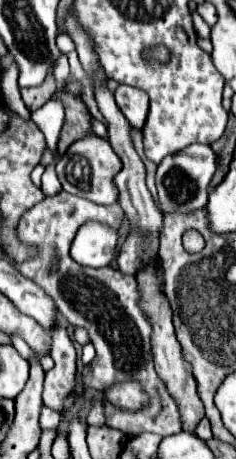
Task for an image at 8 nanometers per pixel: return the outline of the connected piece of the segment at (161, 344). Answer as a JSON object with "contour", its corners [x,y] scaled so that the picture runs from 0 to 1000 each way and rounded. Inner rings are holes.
{"contour":[[[619,582],[585,603],[585,621],[593,621],[593,638],[602,638],[602,673],[619,678],[636,704],[644,704],[644,769],[653,769],[653,795],[661,795],[661,813],[678,817],[678,826],[695,830],[712,856],[737,865],[746,882],[754,882],[754,900],[771,913],[771,939],[797,939],[822,948],[831,926],[847,922],[847,913],[864,908],[864,882],[847,878],[847,865],[831,856],[831,830],[814,826],[814,800],[797,800],[797,791],[780,791],[771,782],[771,765],[763,765],[763,747],[737,730],[737,708],[729,708],[729,678],[712,669],[712,651],[686,638],[686,621],[661,608],[653,586]]]}

